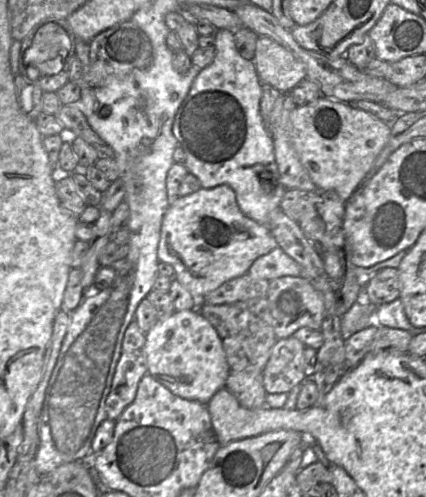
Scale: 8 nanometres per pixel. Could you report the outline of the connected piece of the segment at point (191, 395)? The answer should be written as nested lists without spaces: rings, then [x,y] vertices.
[[[196,309],[174,311],[168,317],[159,318],[145,336],[148,373],[173,394],[207,405],[213,395],[225,387],[231,370],[222,341]]]

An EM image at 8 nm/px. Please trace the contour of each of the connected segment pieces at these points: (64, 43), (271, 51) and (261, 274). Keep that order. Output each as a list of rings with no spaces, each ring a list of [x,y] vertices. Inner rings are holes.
[[[58,23],[44,24],[36,32],[32,43],[19,58],[25,66],[33,67],[45,76],[58,74],[64,67],[71,48],[66,30]]]
[[[259,36],[252,61],[261,82],[272,85],[282,93],[289,93],[307,77],[305,65],[287,48],[267,36]]]
[[[276,246],[269,253],[258,257],[247,272],[252,278],[273,280],[283,276],[300,276],[299,264]]]

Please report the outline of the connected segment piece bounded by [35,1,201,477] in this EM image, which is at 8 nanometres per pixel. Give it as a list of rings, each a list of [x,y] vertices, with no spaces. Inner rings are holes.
[[[155,3],[143,7],[132,17],[132,22],[139,26],[149,37],[153,49],[150,65],[143,69],[132,70],[122,80],[112,80],[101,87],[81,85],[79,105],[91,128],[114,150],[114,159],[119,169],[119,178],[125,188],[124,201],[129,207],[126,226],[129,230],[129,253],[123,268],[118,270],[112,285],[104,290],[85,290],[81,304],[70,313],[70,322],[63,340],[56,365],[49,380],[39,426],[39,447],[35,458],[35,467],[41,477],[58,466],[78,461],[89,460],[94,456],[91,451],[93,438],[100,423],[107,418],[105,401],[111,390],[116,366],[121,355],[124,333],[134,320],[139,303],[153,289],[158,274],[157,249],[161,235],[163,217],[169,206],[166,190],[166,176],[174,163],[173,152],[178,141],[172,127],[175,115],[186,98],[191,85],[201,69],[192,65],[186,73],[178,72],[173,66],[173,52],[166,43],[171,31],[165,22],[166,14],[171,10],[154,11]]]

